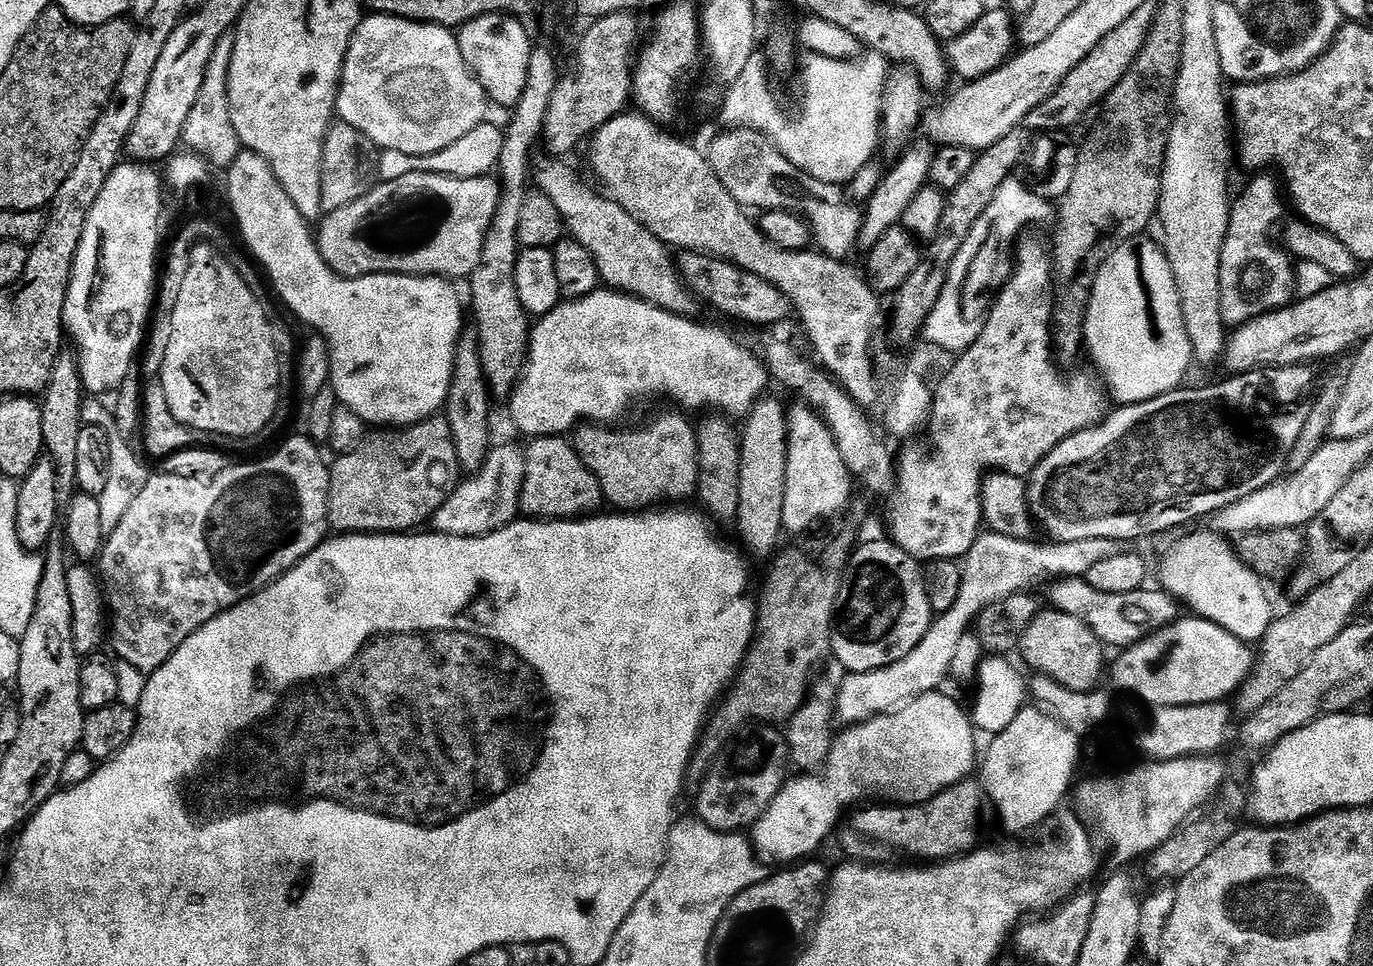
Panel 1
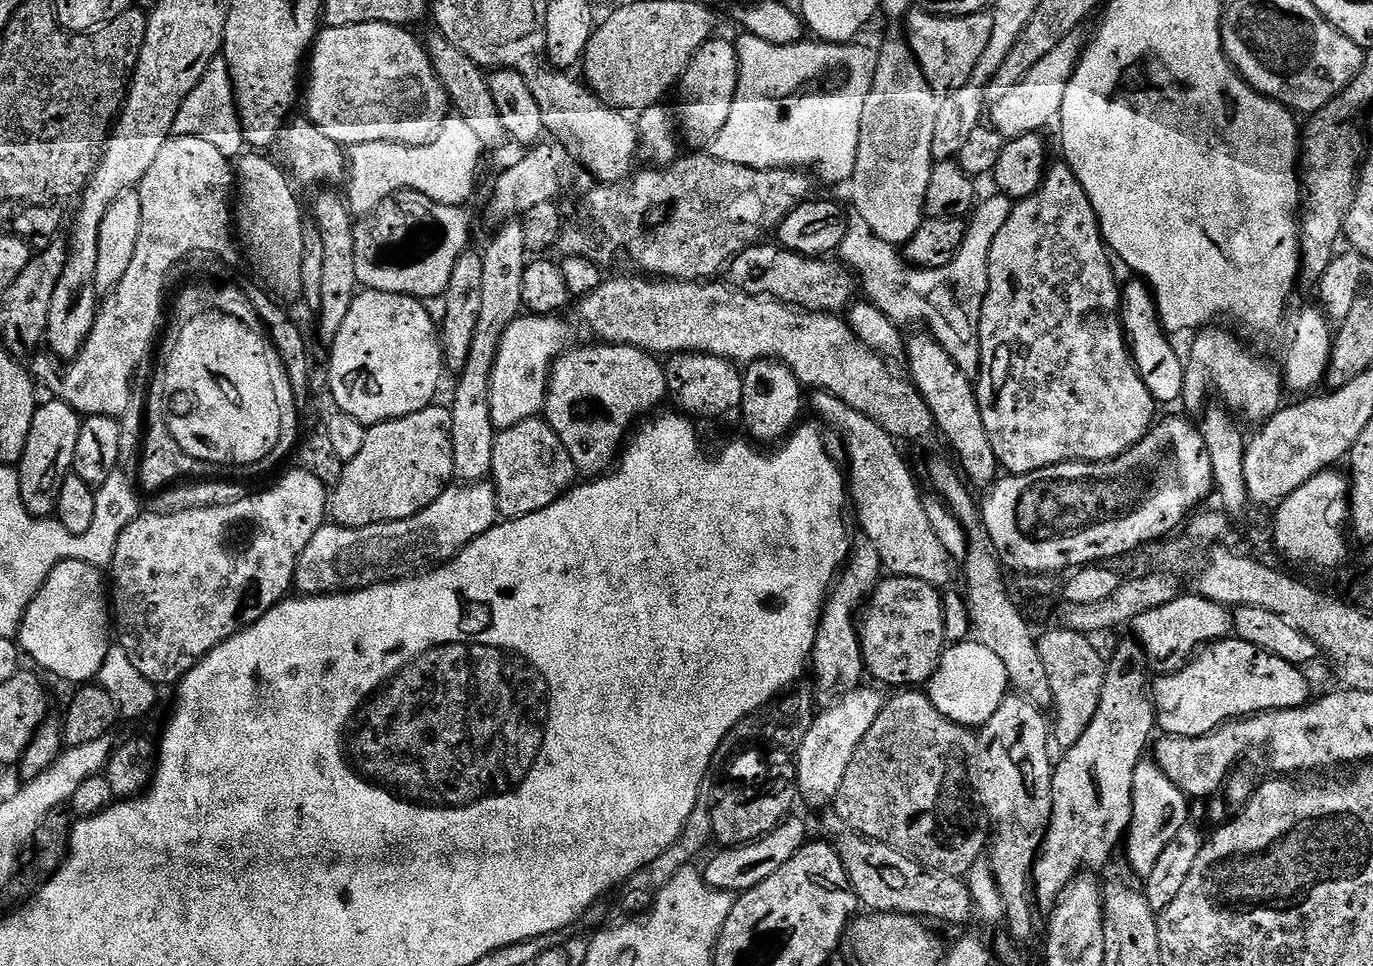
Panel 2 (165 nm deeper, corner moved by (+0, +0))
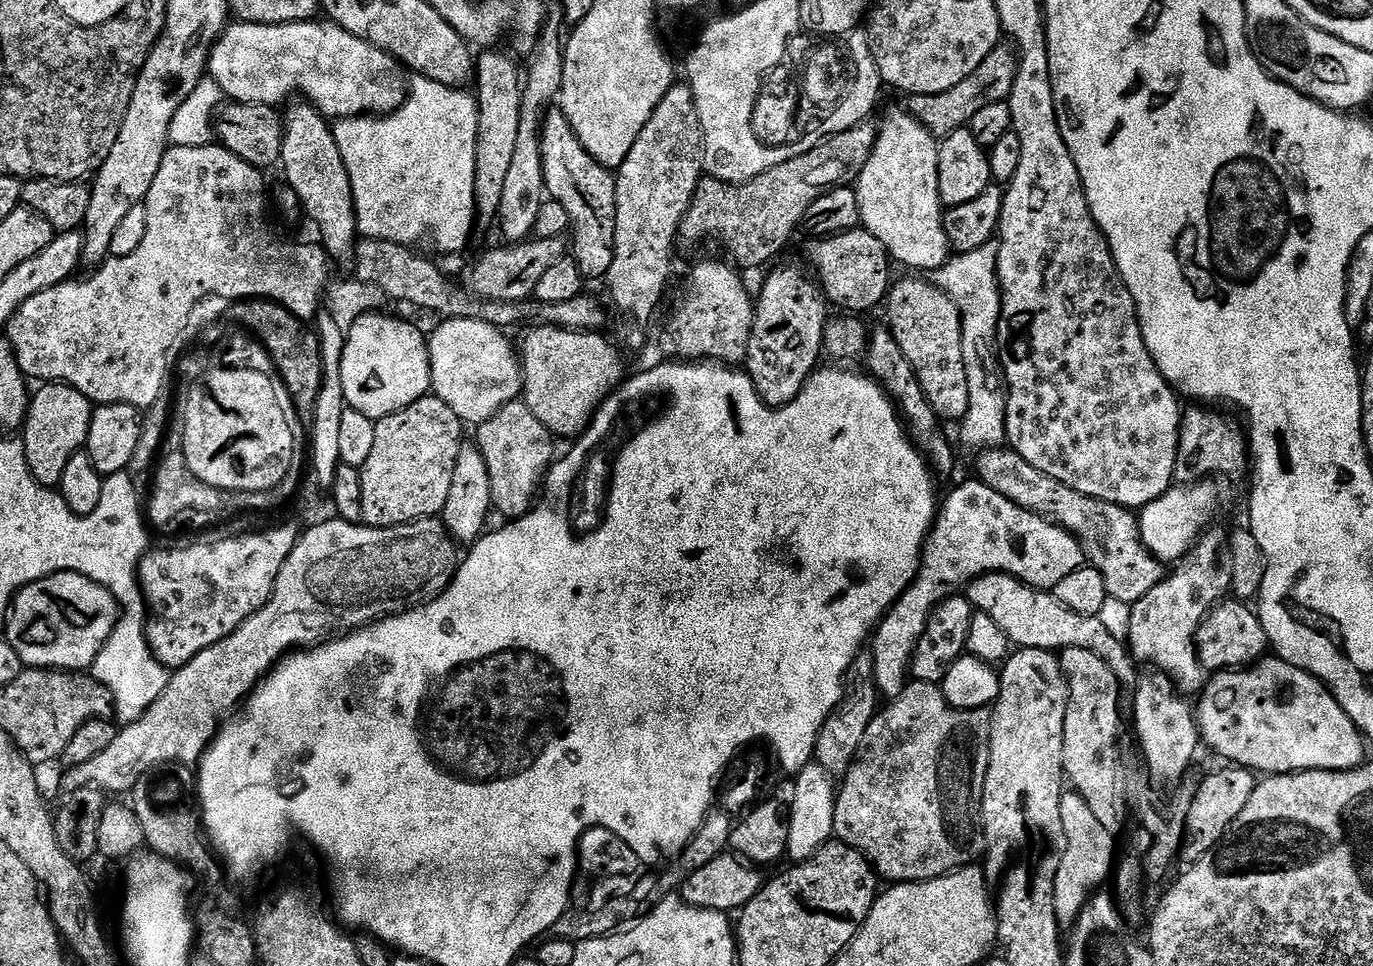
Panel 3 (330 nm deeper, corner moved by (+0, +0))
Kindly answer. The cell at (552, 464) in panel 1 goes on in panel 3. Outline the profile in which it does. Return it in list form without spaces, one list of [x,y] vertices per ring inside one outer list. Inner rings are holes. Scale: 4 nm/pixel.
[[[513,402],[502,406],[502,410],[498,410],[498,414],[494,414],[494,418],[490,418],[485,424],[479,425],[475,429],[476,437],[474,443],[479,448],[482,458],[486,460],[486,470],[490,472],[490,490],[492,491],[492,507],[498,513],[508,516],[504,518],[519,518],[526,515],[533,507],[532,499],[536,496],[536,491],[541,491],[542,481],[547,477],[548,469],[554,463],[554,455],[552,456],[552,443],[554,437],[548,431],[548,427],[542,422],[538,422],[538,418],[534,418],[534,414],[530,414],[530,410],[523,402]]]

